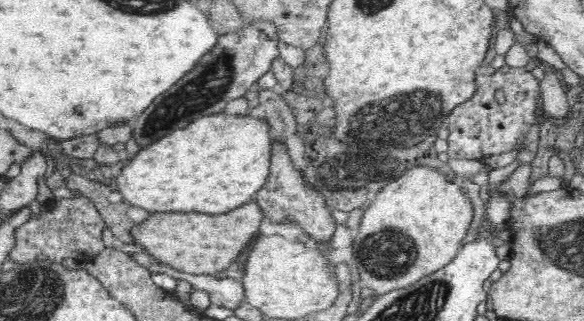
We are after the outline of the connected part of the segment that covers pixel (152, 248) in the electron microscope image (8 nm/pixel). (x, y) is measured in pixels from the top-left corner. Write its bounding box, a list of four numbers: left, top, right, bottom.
[128,201,262,275]

